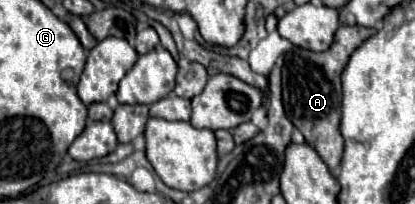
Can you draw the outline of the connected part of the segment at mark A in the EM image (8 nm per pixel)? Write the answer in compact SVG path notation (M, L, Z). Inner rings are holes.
M341 25L335 33L333 45L327 51L315 53L309 49L293 47L285 55L285 65L283 65L285 111L289 115L289 121L303 135L307 135L305 139L317 149L317 153L329 165L331 171L341 163L341 151L343 151L343 139L341 139L341 131L339 131L339 123L341 123L341 73L349 61L349 55L365 39L369 39L373 33L377 33L377 29L373 29L373 27Z

